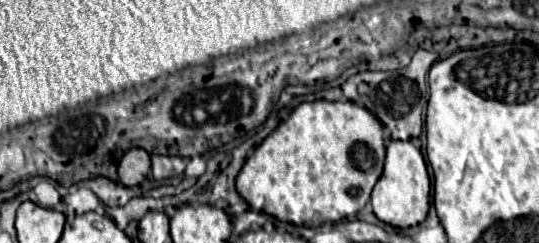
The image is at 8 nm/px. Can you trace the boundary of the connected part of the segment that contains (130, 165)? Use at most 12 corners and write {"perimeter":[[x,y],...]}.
{"perimeter":[[132,148],[118,164],[118,182],[138,186],[150,174],[150,156]]}

